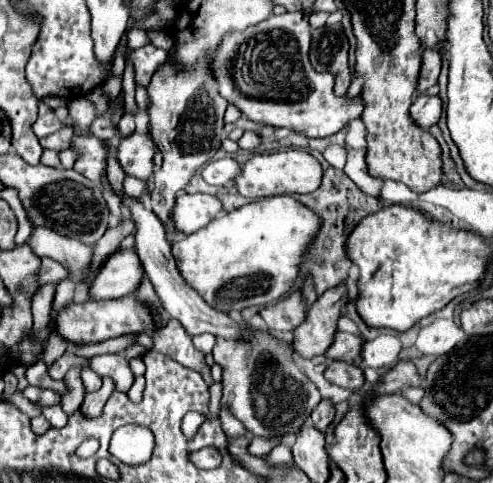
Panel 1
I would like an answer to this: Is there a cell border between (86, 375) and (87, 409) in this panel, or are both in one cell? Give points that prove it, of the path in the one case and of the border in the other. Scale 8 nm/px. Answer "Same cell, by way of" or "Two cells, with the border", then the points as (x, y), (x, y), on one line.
Two cells, with the border (87, 393), (96, 392), (97, 390), (100, 390), (102, 388), (102, 377)

